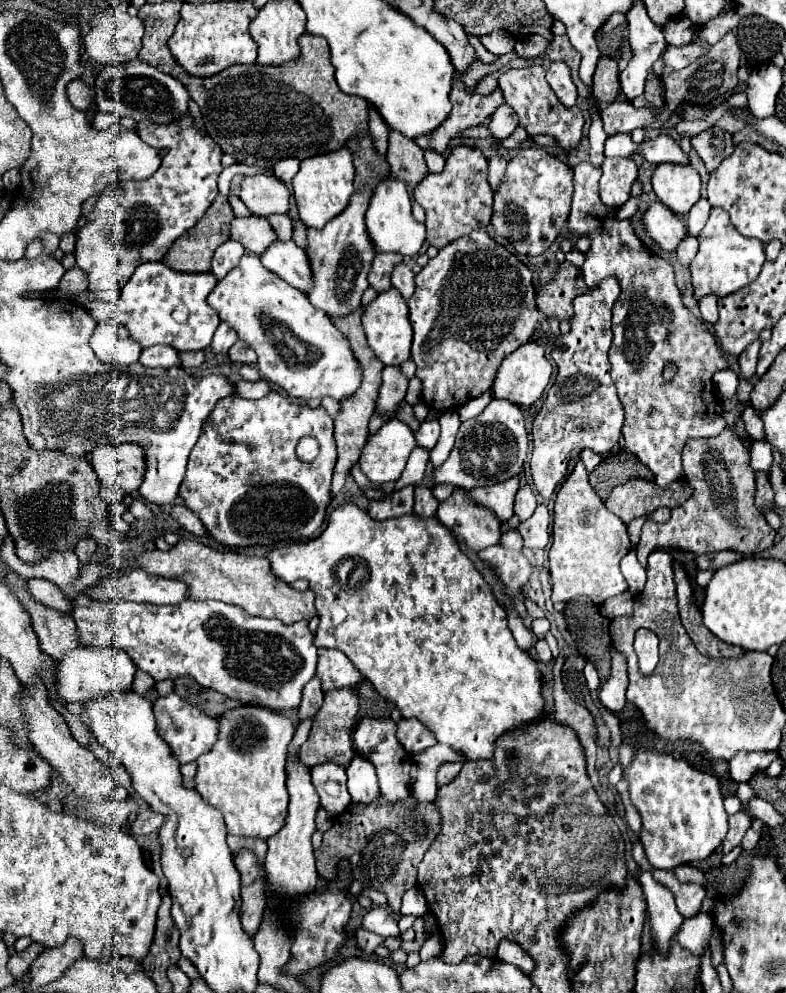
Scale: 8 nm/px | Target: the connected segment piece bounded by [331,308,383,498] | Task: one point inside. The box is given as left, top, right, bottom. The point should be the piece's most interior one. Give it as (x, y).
(351, 431)

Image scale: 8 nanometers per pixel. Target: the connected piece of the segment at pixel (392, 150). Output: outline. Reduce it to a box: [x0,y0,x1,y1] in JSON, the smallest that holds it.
[387,132,427,184]

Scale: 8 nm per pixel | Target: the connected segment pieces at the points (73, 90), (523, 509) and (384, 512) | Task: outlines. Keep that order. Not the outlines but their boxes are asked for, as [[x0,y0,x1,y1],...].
[[67,80,95,112],[515,484,537,520],[369,486,413,520]]

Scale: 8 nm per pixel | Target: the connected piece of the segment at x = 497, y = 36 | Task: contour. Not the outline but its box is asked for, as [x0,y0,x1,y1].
[479,32,515,56]

